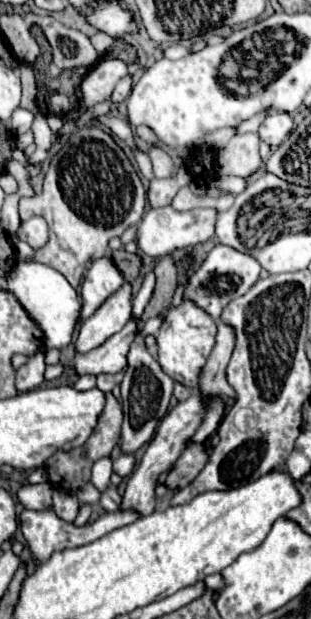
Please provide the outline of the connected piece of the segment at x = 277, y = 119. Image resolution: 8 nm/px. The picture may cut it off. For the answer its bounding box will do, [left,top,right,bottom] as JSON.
[259,111,295,149]

